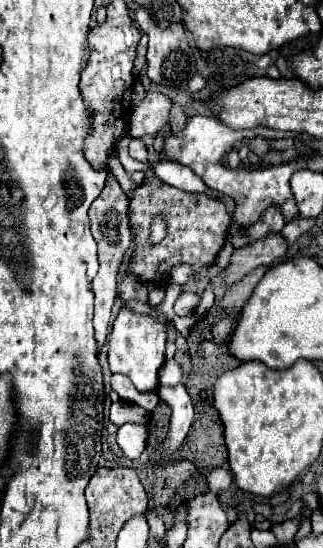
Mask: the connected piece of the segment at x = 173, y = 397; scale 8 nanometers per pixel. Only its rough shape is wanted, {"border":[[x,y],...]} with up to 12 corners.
{"border":[[183,385],[159,389],[171,407],[161,449],[177,449],[193,421],[191,397]]}

